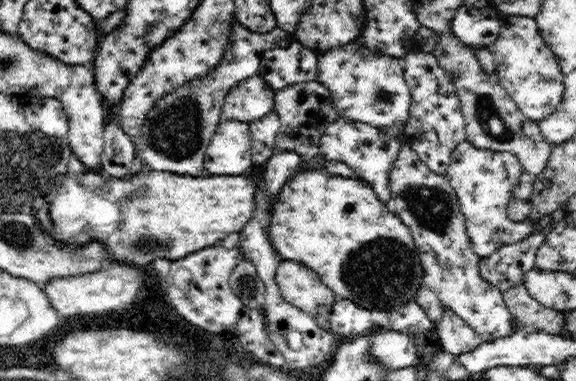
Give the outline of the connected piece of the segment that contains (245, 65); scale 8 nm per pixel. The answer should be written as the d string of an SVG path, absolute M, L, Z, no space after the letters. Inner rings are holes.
M239 21L232 24L230 45L219 64L205 76L194 77L188 84L180 85L172 92L164 93L146 112L144 126L141 126L134 144L138 157L148 164L152 171L174 172L178 175L209 176L205 167L208 148L215 138L219 124L223 120L221 108L227 92L242 80L259 74L259 64L264 51L284 48L293 37L281 28L273 28L267 33L252 32Z

